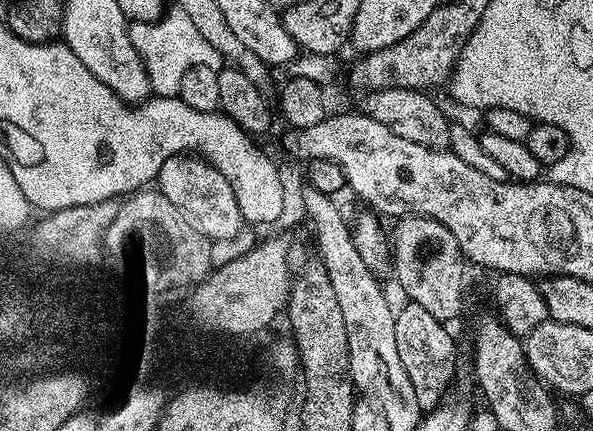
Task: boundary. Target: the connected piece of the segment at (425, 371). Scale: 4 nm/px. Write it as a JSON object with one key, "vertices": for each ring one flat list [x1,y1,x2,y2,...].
{"vertices":[[411,301,395,314,398,354,422,411,435,409,443,402,443,395,456,371,456,345,447,329,443,322]]}

